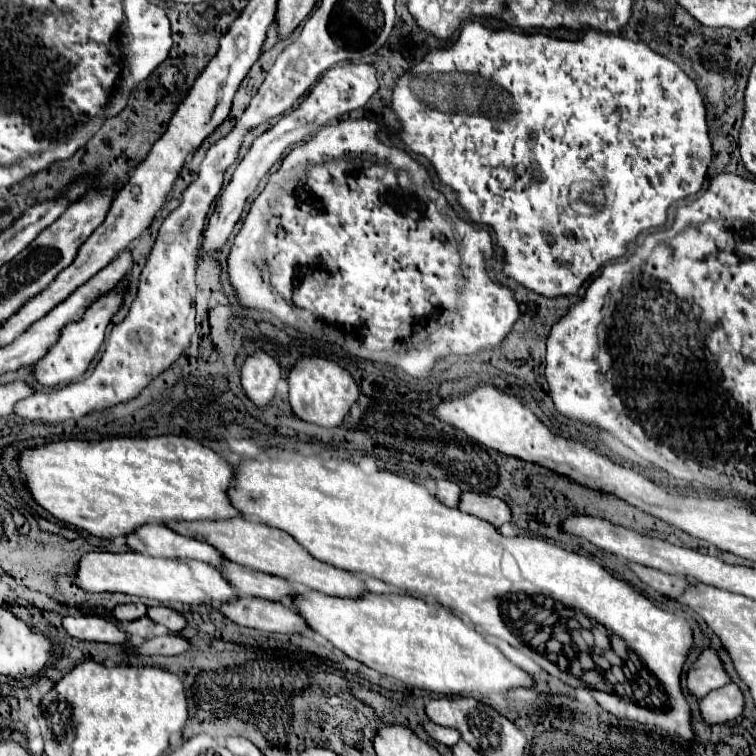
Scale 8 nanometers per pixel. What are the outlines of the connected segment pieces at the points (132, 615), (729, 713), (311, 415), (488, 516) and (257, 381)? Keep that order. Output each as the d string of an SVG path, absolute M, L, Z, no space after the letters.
M119 603L115 609L113 609L113 615L115 619L119 621L133 621L133 619L139 619L143 617L147 611L147 607L143 603Z
M735 683L715 689L705 699L701 699L701 715L707 723L731 721L743 713L743 707L745 707L745 697Z
M303 357L289 373L289 403L295 417L305 423L313 423L325 429L339 427L357 399L359 387L355 385L353 377L333 361L325 361L319 357Z
M463 491L461 501L459 501L459 511L485 519L485 521L493 523L495 527L499 527L511 519L511 511L501 499L477 495L473 491Z
M261 351L247 357L241 369L241 385L247 397L253 401L253 405L259 409L271 405L279 379L281 379L281 371L277 361Z

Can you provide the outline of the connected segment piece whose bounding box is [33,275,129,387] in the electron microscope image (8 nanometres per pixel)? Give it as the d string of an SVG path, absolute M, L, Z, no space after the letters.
M125 275L111 291L107 291L105 295L99 295L95 299L95 303L91 303L87 307L87 311L83 313L81 321L73 321L73 323L69 323L69 325L63 327L57 343L37 363L33 363L33 379L39 385L55 387L59 383L71 383L71 381L75 381L77 377L81 377L87 371L89 363L97 355L99 347L103 345L107 325L111 323L113 315L123 307L127 289L129 289L129 275Z

